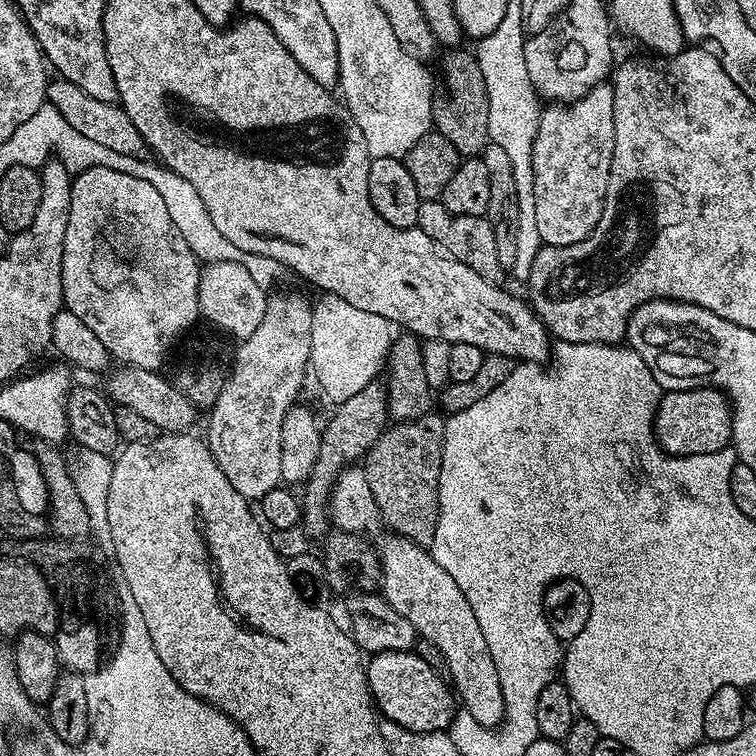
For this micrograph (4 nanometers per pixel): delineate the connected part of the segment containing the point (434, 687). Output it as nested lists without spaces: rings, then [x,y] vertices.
[[[377,651],[367,661],[366,671],[368,689],[372,691],[375,707],[383,719],[398,722],[398,726],[415,732],[429,734],[443,733],[452,725],[452,719],[458,711],[458,700],[449,681],[422,662],[415,651]]]

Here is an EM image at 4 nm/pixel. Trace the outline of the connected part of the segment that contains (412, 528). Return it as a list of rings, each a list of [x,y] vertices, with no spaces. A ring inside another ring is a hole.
[[[432,415],[396,422],[385,428],[362,461],[366,482],[370,482],[374,502],[387,531],[421,546],[431,545],[440,502],[445,417]]]

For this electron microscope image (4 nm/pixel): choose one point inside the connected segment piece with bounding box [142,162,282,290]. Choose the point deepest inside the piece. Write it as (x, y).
(187, 211)

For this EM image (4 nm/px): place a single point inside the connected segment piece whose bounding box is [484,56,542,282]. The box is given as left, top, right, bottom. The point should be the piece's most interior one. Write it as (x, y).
(515, 112)

